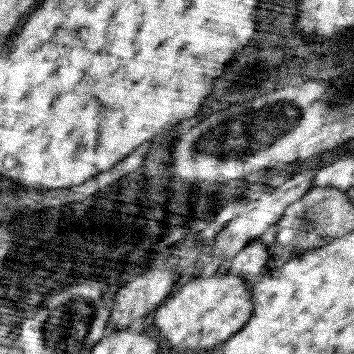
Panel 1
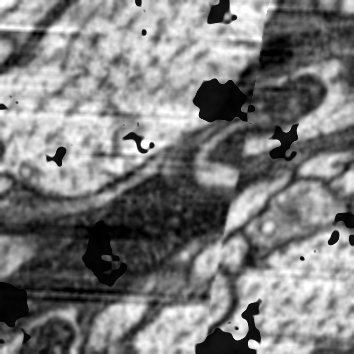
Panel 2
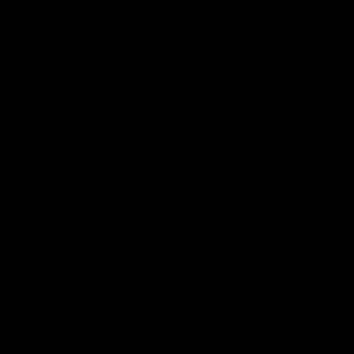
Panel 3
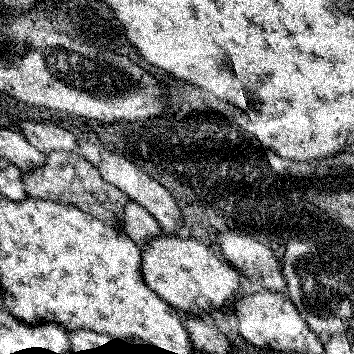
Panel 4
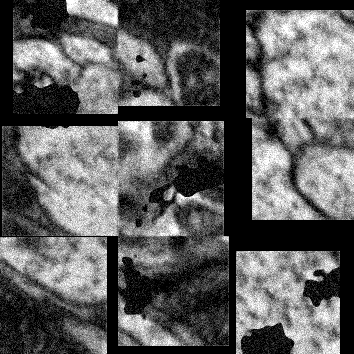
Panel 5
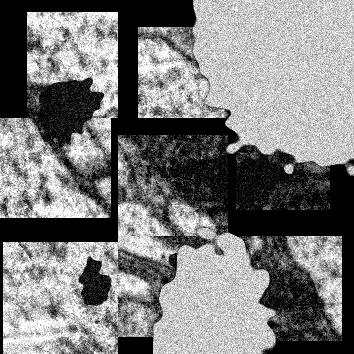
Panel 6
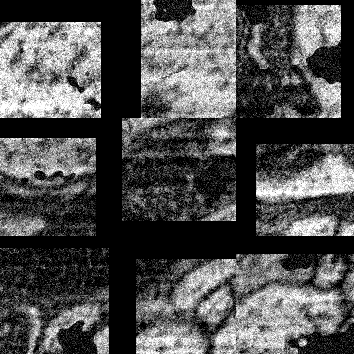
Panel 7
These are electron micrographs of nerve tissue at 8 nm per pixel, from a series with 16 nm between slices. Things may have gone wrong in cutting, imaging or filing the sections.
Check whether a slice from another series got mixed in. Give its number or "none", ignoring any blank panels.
none

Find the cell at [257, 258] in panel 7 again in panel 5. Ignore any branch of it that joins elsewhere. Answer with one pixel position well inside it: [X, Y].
[103, 91]

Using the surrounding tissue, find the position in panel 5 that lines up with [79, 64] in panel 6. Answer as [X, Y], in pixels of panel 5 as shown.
[98, 241]

